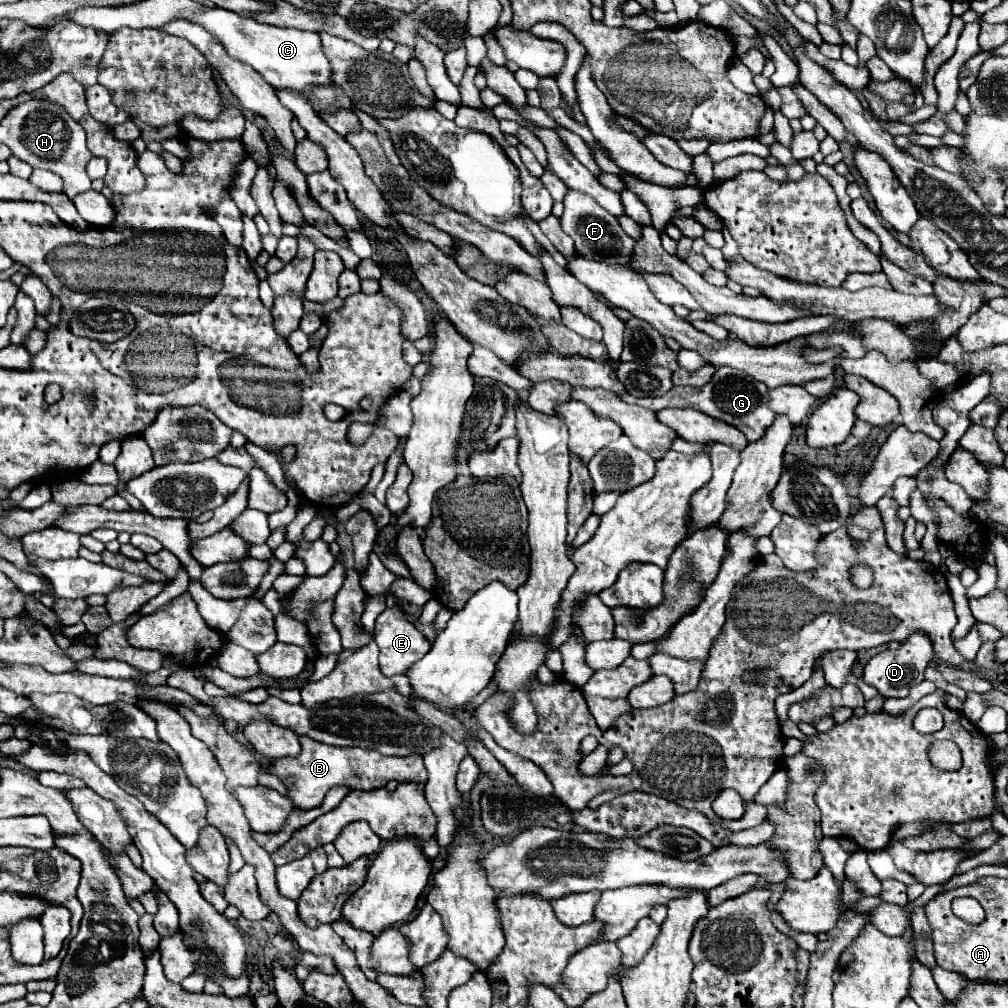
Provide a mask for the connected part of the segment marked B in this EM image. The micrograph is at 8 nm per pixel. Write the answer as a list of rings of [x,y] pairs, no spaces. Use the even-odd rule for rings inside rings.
[[[300,736],[302,752],[294,758],[278,758],[272,760],[272,770],[278,778],[294,778],[292,782],[286,782],[288,798],[294,798],[302,810],[310,810],[322,804],[328,790],[334,786],[346,786],[350,790],[374,790],[378,786],[384,786],[388,780],[396,782],[426,782],[426,768],[422,764],[422,756],[408,754],[408,756],[384,756],[372,749],[360,747],[338,747],[320,744],[312,740],[310,736]]]

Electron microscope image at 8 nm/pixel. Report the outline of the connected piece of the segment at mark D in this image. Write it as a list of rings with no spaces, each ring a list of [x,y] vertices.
[[[912,634],[912,638],[902,642],[898,650],[894,650],[894,652],[884,650],[884,652],[876,654],[866,664],[862,680],[866,684],[874,686],[878,690],[878,694],[882,694],[884,698],[906,698],[910,688],[924,680],[924,670],[932,658],[934,658],[934,650],[930,648],[930,642],[926,642],[926,638],[922,638],[922,634]]]

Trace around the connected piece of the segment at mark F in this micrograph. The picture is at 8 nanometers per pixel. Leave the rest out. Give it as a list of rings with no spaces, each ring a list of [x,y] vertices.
[[[568,190],[566,198],[564,198],[564,206],[566,208],[560,218],[562,230],[566,234],[570,234],[576,250],[582,250],[582,254],[590,254],[590,258],[602,258],[602,262],[628,266],[632,248],[634,248],[634,240],[628,234],[624,234],[618,220],[610,212],[602,210],[602,206],[598,206],[594,202],[594,198],[586,196],[582,192],[576,192],[576,190]]]

